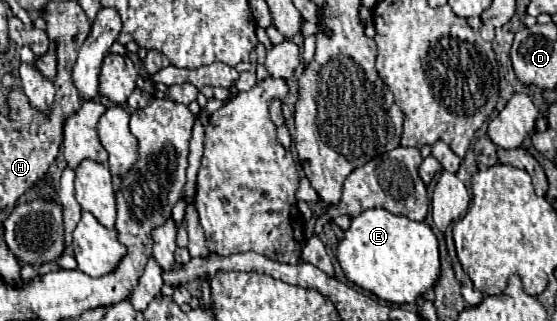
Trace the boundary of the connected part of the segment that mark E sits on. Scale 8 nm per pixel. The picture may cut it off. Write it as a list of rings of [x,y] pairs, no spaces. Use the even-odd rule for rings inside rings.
[[[368,209],[352,219],[350,229],[344,233],[344,239],[338,243],[338,261],[354,285],[364,291],[374,293],[378,299],[388,303],[414,303],[422,297],[430,287],[436,285],[440,275],[440,255],[438,255],[438,239],[426,223],[412,221],[404,215],[392,215],[384,209]]]

